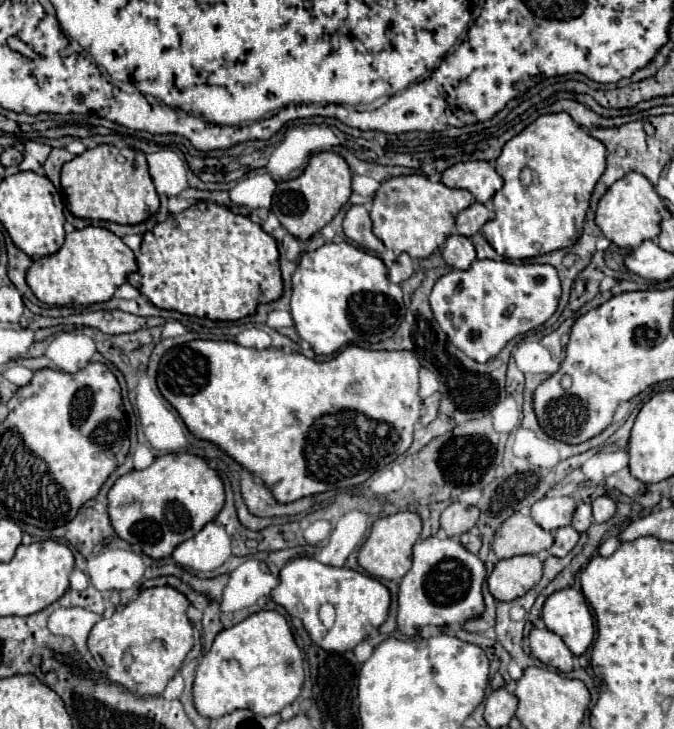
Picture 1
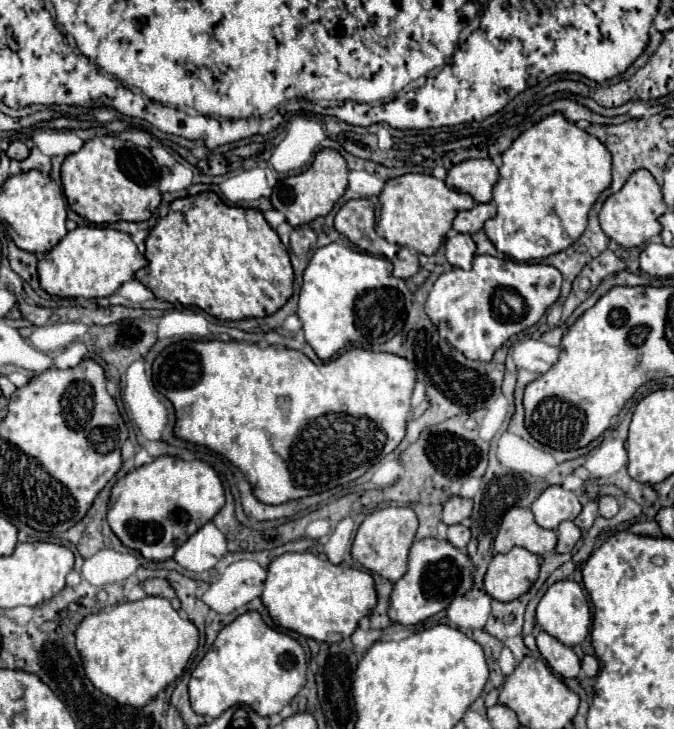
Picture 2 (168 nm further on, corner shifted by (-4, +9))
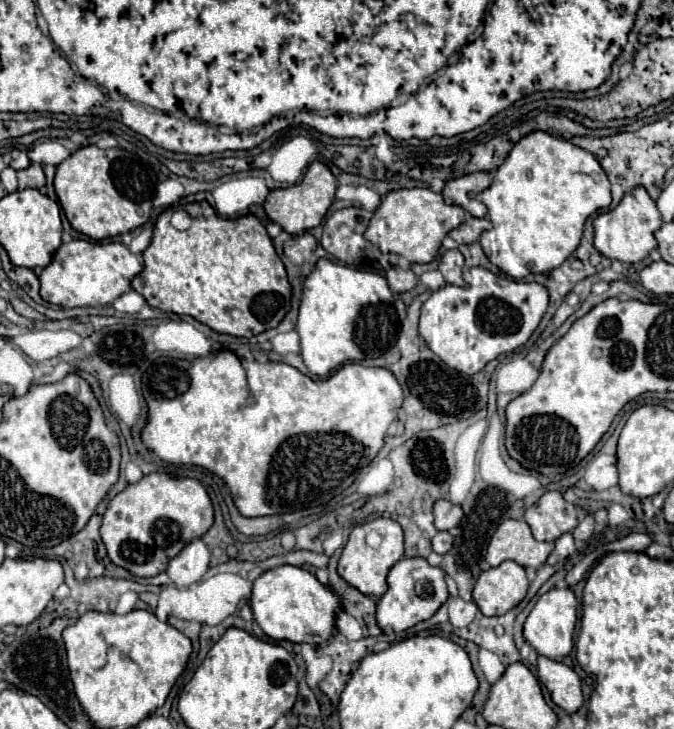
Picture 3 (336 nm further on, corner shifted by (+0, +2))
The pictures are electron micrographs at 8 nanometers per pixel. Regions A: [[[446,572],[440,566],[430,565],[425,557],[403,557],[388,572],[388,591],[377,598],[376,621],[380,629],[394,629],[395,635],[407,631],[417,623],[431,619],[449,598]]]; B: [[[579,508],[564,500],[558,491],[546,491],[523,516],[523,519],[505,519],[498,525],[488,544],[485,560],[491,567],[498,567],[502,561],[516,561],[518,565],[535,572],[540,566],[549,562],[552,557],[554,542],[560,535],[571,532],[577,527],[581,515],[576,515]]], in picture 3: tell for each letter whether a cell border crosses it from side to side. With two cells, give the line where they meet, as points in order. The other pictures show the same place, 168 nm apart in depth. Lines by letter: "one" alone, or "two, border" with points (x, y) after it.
A: one
B: two, border (522, 520), (529, 526), (531, 534), (537, 540), (553, 542)

